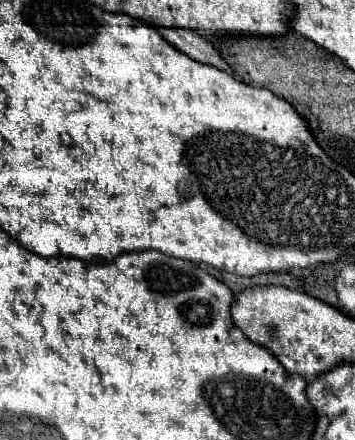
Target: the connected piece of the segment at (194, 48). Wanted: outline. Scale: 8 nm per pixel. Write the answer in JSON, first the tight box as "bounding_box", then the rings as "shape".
{"bounding_box":[156,28,232,72],"shape":[[[156,28],[174,48],[178,48],[180,52],[188,54],[190,58],[202,62],[202,64],[212,64],[220,70],[232,72],[232,68],[228,66],[228,62],[222,58],[222,54],[212,46],[212,42],[204,40],[202,36],[194,34],[192,30],[184,30],[184,28]]]}

